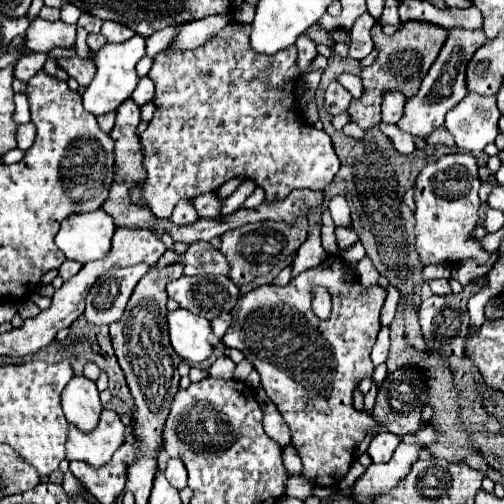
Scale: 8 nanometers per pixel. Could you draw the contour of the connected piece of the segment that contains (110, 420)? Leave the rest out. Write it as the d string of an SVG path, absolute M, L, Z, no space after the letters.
M104 411L94 435L82 435L70 425L66 443L68 461L86 461L92 467L102 467L110 461L114 451L124 443L124 423L114 411Z

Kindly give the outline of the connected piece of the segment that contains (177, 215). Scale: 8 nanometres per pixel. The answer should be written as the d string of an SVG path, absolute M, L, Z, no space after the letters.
M182 199L182 203L178 203L178 207L174 209L170 221L176 223L176 225L190 225L190 223L196 223L196 221L198 221L198 213L194 211L192 201Z

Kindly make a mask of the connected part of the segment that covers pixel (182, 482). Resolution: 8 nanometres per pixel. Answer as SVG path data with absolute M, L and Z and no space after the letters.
M168 459L168 467L164 471L168 483L176 489L184 489L186 487L186 481L188 481L188 473L186 473L186 467L180 459Z

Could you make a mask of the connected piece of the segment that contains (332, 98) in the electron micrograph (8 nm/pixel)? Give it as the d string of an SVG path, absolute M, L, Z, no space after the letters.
M330 83L330 87L326 89L324 107L328 113L338 115L338 113L344 113L348 109L350 99L352 99L352 95L340 83Z

